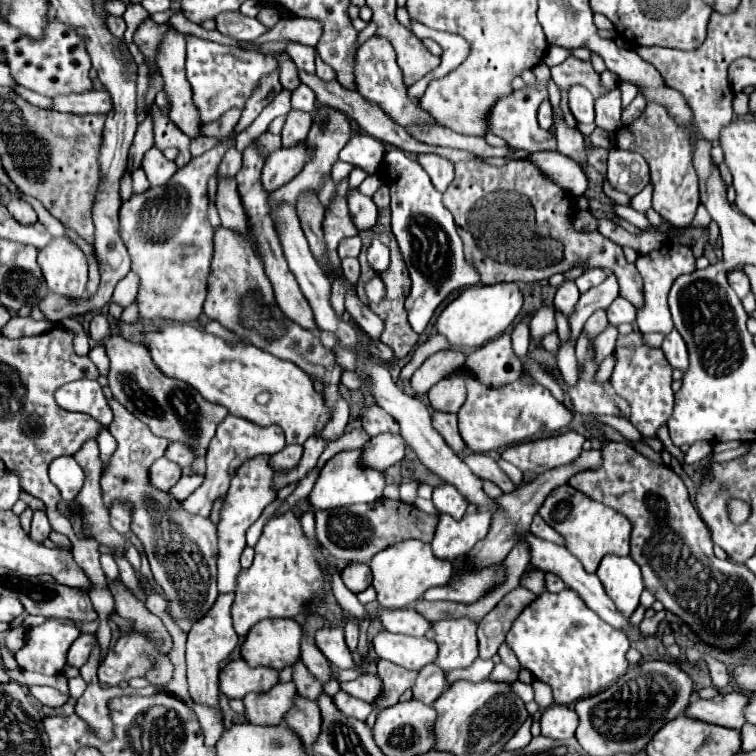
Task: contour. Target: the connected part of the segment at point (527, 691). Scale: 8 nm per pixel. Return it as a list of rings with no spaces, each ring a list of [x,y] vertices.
[[[514,681],[514,683],[510,683],[510,687],[512,687],[512,691],[514,691],[524,703],[528,703],[528,701],[534,699],[534,691],[532,691],[530,685],[526,685],[526,683],[522,683],[522,681]]]

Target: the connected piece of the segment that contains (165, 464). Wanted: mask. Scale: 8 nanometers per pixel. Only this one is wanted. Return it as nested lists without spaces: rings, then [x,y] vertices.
[[[160,457],[150,467],[150,483],[162,491],[172,489],[180,479],[180,475],[182,475],[182,467],[166,457]]]

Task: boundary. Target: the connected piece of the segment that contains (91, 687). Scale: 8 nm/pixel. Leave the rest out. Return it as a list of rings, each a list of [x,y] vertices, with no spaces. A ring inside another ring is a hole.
[[[96,647],[96,653],[88,659],[88,663],[80,667],[80,675],[86,681],[88,689],[76,701],[76,715],[82,719],[88,719],[88,723],[96,729],[96,733],[102,739],[108,739],[112,735],[112,723],[108,719],[106,705],[112,697],[118,697],[118,689],[102,689],[98,685],[98,677],[96,677],[98,655],[100,655],[100,649]]]

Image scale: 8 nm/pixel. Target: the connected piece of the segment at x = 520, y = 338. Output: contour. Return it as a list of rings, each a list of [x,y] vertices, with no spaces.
[[[524,315],[512,329],[512,349],[516,355],[526,355],[530,345],[530,331],[528,331],[530,315]]]

